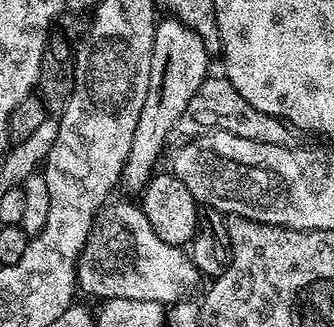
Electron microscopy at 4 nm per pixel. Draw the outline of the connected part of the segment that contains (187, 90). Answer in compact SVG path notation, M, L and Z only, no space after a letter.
M164 16L155 26L153 35L153 63L149 67L149 91L145 95L145 107L141 107L141 119L137 119L137 131L133 131L133 147L123 164L122 188L135 195L142 194L157 172L155 164L167 145L167 136L175 124L187 116L189 99L197 95L197 87L209 75L209 54L205 43L185 23L176 17Z

